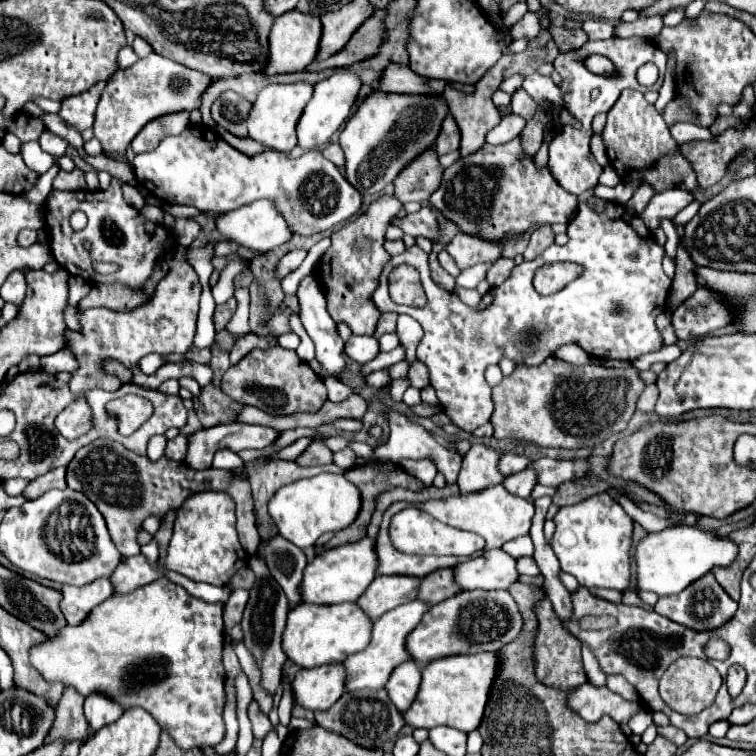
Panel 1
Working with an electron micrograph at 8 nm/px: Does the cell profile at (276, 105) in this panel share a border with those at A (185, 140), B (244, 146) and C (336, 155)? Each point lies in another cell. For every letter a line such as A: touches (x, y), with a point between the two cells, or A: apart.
A: touches (280, 152)
B: touches (262, 143)
C: apart

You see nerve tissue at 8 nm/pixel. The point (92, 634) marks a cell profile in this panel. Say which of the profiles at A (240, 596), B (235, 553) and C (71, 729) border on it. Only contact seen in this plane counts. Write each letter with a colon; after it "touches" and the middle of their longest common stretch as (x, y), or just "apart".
A: touches (223, 619)
B: touches (138, 586)
C: touches (76, 689)

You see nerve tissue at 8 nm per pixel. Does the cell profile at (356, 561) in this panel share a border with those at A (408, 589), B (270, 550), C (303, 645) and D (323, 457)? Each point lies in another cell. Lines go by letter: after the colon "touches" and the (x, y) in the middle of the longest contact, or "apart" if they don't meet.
A: touches (367, 588)
B: touches (302, 583)
C: touches (329, 604)
D: apart

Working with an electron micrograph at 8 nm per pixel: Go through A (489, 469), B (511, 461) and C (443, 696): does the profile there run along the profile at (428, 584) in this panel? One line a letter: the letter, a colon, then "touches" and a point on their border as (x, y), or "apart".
A: apart
B: apart
C: apart

